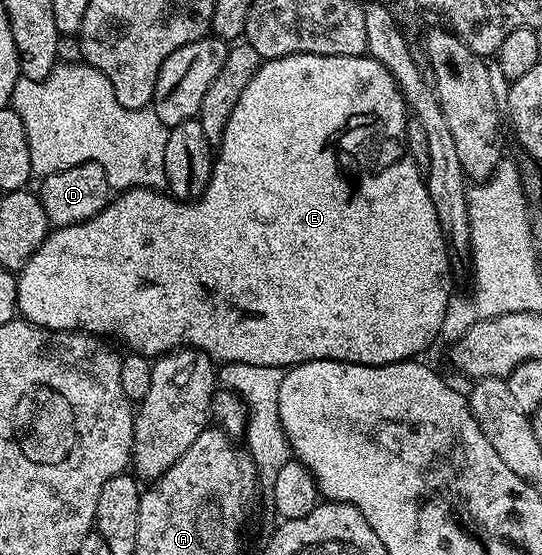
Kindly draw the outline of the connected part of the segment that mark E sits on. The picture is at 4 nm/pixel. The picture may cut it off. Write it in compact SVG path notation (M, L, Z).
M291 54L281 58L269 58L261 61L258 72L254 72L254 80L246 84L242 96L238 96L238 104L234 104L234 112L230 112L230 120L226 124L226 132L218 143L218 149L214 154L212 163L212 175L210 184L202 197L195 200L181 200L173 198L167 193L158 190L147 190L144 186L134 186L131 190L117 193L109 201L104 210L85 222L72 223L69 226L57 226L44 239L44 243L37 248L34 256L26 260L26 264L18 271L16 279L16 309L19 317L26 322L32 322L35 326L41 326L47 330L70 330L83 332L93 336L105 336L121 338L128 345L129 351L144 355L149 360L155 360L161 354L168 354L171 350L191 348L208 354L217 363L241 362L242 364L256 364L291 368L303 362L314 360L334 360L335 362L353 362L363 366L385 366L395 362L406 362L420 356L420 353L440 338L442 320L446 316L448 300L453 293L452 265L448 259L446 240L442 236L442 228L438 225L438 215L434 213L434 203L430 200L430 192L422 167L413 160L408 151L408 119L410 111L404 103L404 92L398 88L394 76L378 60L374 60L368 54L358 56L318 56L317 54Z

